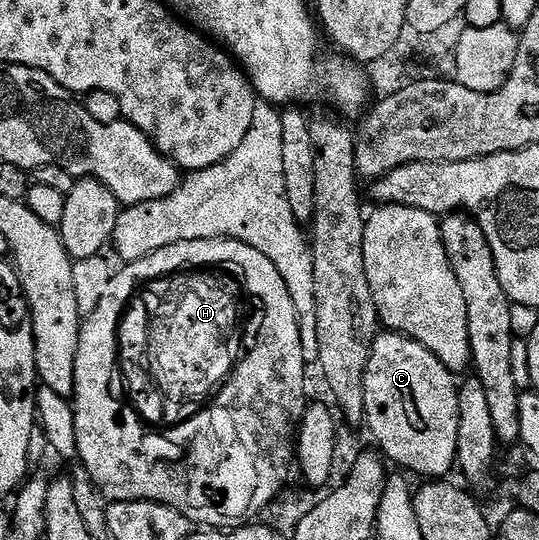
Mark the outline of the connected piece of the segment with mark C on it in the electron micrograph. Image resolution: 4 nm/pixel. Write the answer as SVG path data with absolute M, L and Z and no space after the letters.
M377 332L368 366L364 369L364 415L366 429L372 432L373 439L380 444L379 452L389 462L392 460L394 464L409 469L404 470L409 474L424 477L420 479L447 478L448 472L456 465L459 394L457 378L430 350L422 347L422 343L405 337L403 333Z

